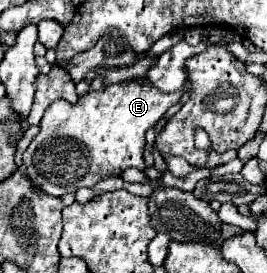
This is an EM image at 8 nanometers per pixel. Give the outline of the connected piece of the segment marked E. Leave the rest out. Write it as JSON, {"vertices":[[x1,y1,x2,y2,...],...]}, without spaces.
{"vertices":[[147,78,125,80,117,84,105,84,101,92,89,90,79,96,77,104,57,100,41,118,41,130,23,154,25,176,41,186,49,196,63,196,79,188,91,188,109,174,119,174,127,168,145,170,143,150,145,132,157,124,157,120,177,104,185,88,177,92,161,92]]}

